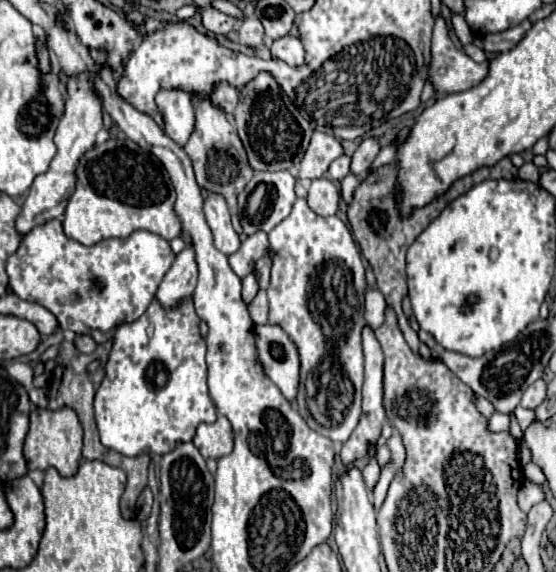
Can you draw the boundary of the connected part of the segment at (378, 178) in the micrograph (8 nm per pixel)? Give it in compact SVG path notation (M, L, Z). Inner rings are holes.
M502 158L502 162L498 162L496 166L492 168L482 168L482 170L476 170L474 174L468 174L466 178L460 178L458 182L454 182L450 186L450 190L436 198L432 204L424 206L424 208L418 208L414 210L408 218L402 218L400 212L398 212L398 198L396 198L396 164L388 164L388 166L382 166L382 170L374 172L372 176L364 178L360 182L360 186L356 188L354 192L354 200L352 204L348 206L348 220L350 220L350 226L352 226L352 234L356 238L356 242L360 244L360 250L364 254L364 258L370 262L374 274L376 274L376 282L378 282L378 290L384 294L386 298L386 304L396 312L396 318L398 318L398 326L408 342L408 346L412 348L412 352L418 354L420 350L420 340L418 340L418 334L408 326L408 318L404 316L402 312L402 298L406 296L406 250L408 246L418 238L418 234L422 234L422 230L434 220L438 218L438 214L450 204L454 202L458 196L466 194L470 188L474 188L476 184L484 182L484 180L498 180L498 178L504 178L504 180L516 180L518 178L518 170L512 166L510 158Z

